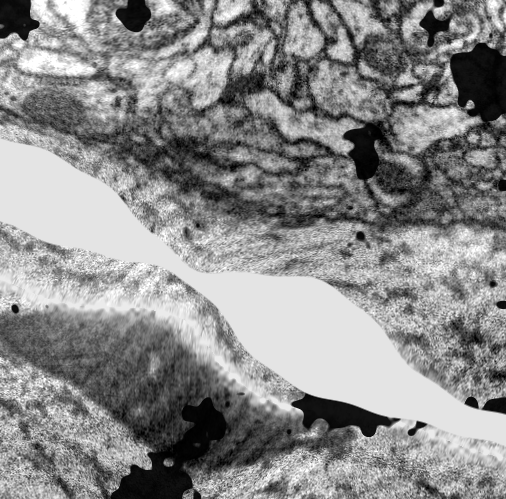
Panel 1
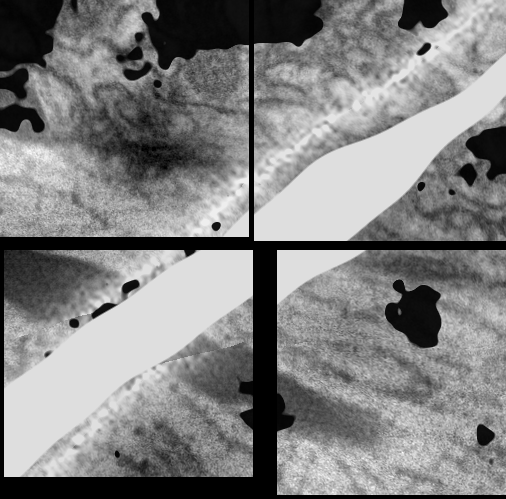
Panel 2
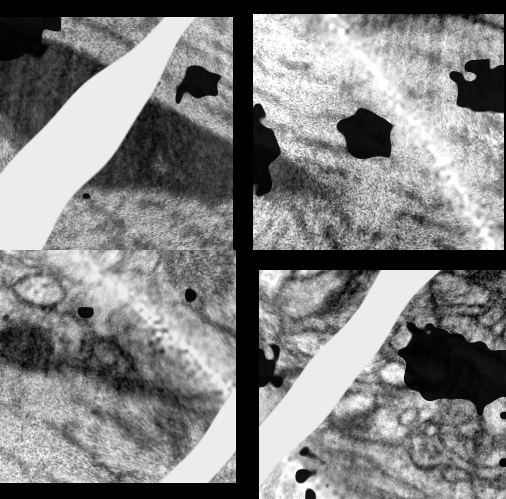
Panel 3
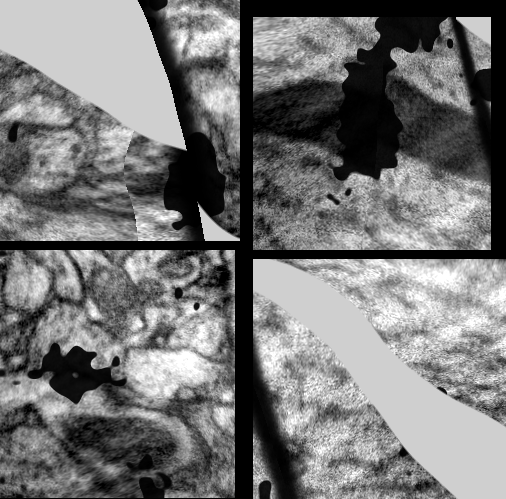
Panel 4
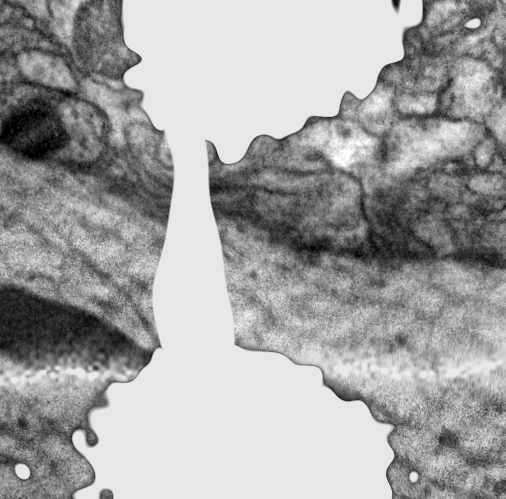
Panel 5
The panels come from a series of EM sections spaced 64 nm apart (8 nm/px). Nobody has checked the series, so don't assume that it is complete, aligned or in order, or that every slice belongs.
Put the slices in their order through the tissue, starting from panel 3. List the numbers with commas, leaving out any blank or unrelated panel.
3, 2, 5, 1, 4

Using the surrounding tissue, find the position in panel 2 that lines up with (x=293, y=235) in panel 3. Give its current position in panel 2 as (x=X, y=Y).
(x=324, y=463)

